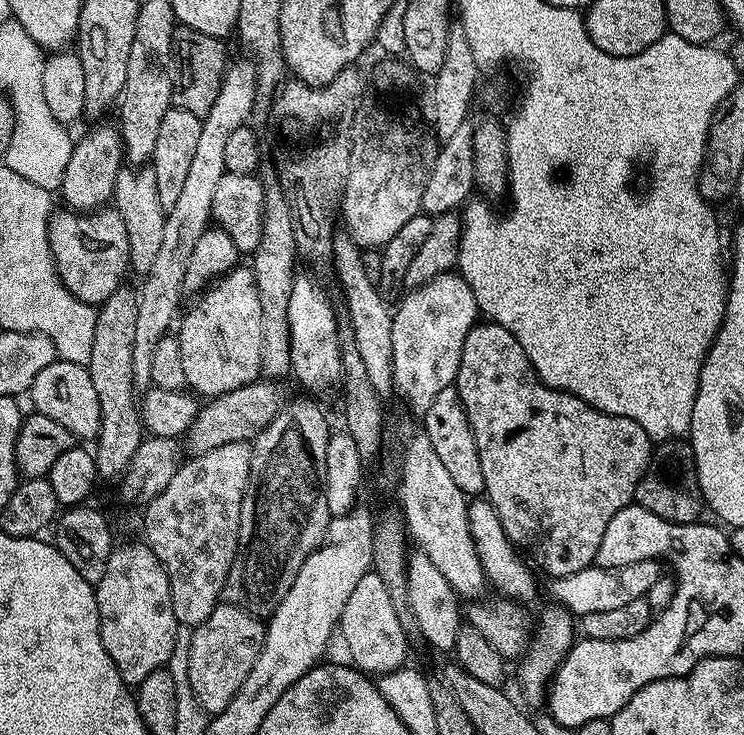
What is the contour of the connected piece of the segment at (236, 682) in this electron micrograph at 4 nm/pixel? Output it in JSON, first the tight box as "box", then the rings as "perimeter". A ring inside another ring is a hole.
{"box":[189,602,264,713],"perimeter":[[[221,602],[214,614],[192,629],[193,642],[190,645],[189,680],[193,696],[204,713],[224,712],[230,706],[230,698],[238,694],[246,674],[254,666],[258,654],[264,645],[263,619],[243,612],[235,604]]]}

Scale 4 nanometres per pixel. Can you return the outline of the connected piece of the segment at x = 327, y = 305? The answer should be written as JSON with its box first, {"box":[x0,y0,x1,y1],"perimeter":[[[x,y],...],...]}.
{"box":[286,274,342,392],"perimeter":[[[304,274],[297,275],[290,290],[290,306],[286,306],[286,318],[290,322],[291,375],[298,383],[314,392],[324,392],[341,383],[342,362],[338,346],[338,330],[341,321],[336,320],[336,308],[328,292],[320,288],[316,280]]]}

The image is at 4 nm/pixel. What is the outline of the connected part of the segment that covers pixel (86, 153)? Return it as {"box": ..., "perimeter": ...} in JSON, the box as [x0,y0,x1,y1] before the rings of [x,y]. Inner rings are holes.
{"box":[58,122,125,212],"perimeter":[[[100,122],[89,130],[88,136],[75,141],[72,145],[70,163],[58,189],[58,196],[65,200],[73,212],[94,212],[112,200],[118,174],[125,163],[124,146],[120,139],[119,127],[112,128],[108,122]],[[97,127],[97,128],[96,128]]]}

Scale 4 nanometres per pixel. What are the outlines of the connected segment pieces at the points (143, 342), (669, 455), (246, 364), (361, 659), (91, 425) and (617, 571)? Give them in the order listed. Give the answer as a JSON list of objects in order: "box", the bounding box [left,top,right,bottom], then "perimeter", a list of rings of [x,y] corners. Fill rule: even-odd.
[{"box":[134,59,258,392],"perimeter":[[[251,59],[229,63],[222,90],[218,90],[218,99],[214,106],[202,117],[202,134],[198,134],[198,147],[194,150],[194,159],[190,162],[190,171],[178,202],[166,212],[166,231],[162,237],[162,246],[158,250],[158,258],[154,258],[154,266],[143,277],[144,289],[138,292],[138,327],[134,330],[134,382],[137,391],[145,392],[151,388],[153,376],[154,350],[164,336],[169,335],[168,328],[177,323],[181,315],[180,299],[186,296],[184,279],[186,266],[190,263],[190,253],[198,238],[212,220],[214,194],[218,190],[218,182],[222,182],[226,166],[225,147],[234,130],[238,126],[248,124],[248,115],[252,107],[258,104],[256,94],[256,66]]]},{"box":[635,439,702,524],"perimeter":[[[687,439],[665,440],[657,443],[654,448],[652,463],[636,487],[635,503],[643,511],[658,514],[666,522],[675,524],[694,524],[701,519],[702,497],[696,469],[694,467],[694,450]]]},{"box":[178,266,262,398],"perimeter":[[[237,266],[231,272],[226,273],[220,277],[219,280],[208,285],[203,292],[199,293],[196,305],[192,309],[183,313],[182,319],[179,321],[178,339],[182,346],[182,370],[186,373],[186,385],[197,397],[211,398],[214,396],[221,396],[222,394],[230,394],[230,390],[238,390],[238,386],[246,386],[253,383],[261,375],[262,372],[262,302],[258,302],[258,286],[256,279],[252,273],[251,267]]]},{"box":[338,570,410,676],"perimeter":[[[371,570],[358,580],[355,590],[351,592],[338,625],[346,648],[352,658],[351,663],[370,676],[381,676],[396,672],[407,663],[410,641],[402,630],[398,614],[391,605],[390,594],[376,572]]]},{"box":[30,358,102,442],"perimeter":[[[59,358],[39,371],[30,389],[32,404],[37,413],[46,418],[54,418],[61,426],[66,426],[77,441],[92,442],[100,433],[102,410],[98,406],[98,394],[94,382],[90,382],[90,373],[83,364],[66,362]],[[88,440],[88,441],[84,441]]]},{"box":[550,560,662,616],"perimeter":[[[644,560],[620,567],[603,568],[592,565],[576,574],[555,577],[550,583],[550,594],[559,607],[567,609],[574,616],[592,614],[595,611],[613,611],[626,606],[637,598],[646,598],[647,594],[662,575],[662,568],[657,560]]]}]

